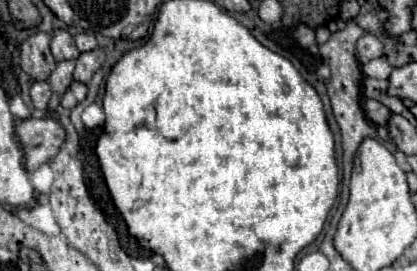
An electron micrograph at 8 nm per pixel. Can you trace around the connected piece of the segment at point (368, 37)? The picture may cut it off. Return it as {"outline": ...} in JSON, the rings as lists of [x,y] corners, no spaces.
{"outline":[[[364,34],[360,40],[358,40],[358,46],[356,46],[356,56],[362,64],[374,60],[374,58],[380,58],[384,52],[384,46],[382,42],[374,36],[374,34]]]}

